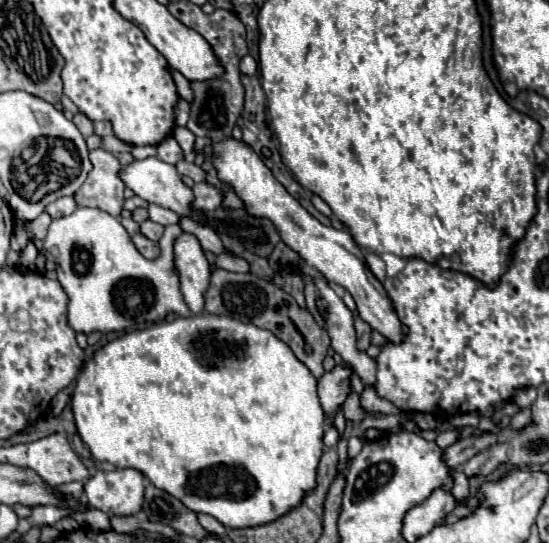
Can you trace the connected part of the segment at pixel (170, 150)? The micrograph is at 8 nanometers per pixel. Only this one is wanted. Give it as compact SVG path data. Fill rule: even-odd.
M170 136L158 144L158 158L168 162L168 164L176 164L178 160L184 158L184 152L182 152L180 144L176 142L176 138Z

